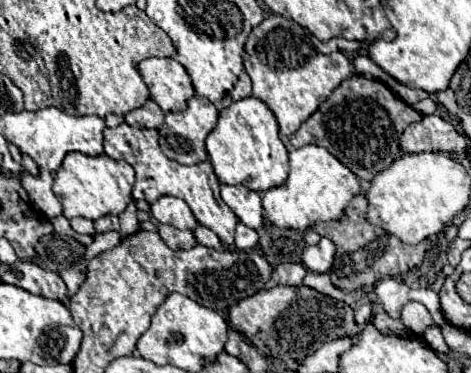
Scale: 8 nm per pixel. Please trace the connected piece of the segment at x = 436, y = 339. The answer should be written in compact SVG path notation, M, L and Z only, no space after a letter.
M431 326L431 328L427 328L425 334L423 334L423 338L427 340L427 344L429 344L437 354L445 354L445 352L449 352L449 346L445 344L439 326Z

